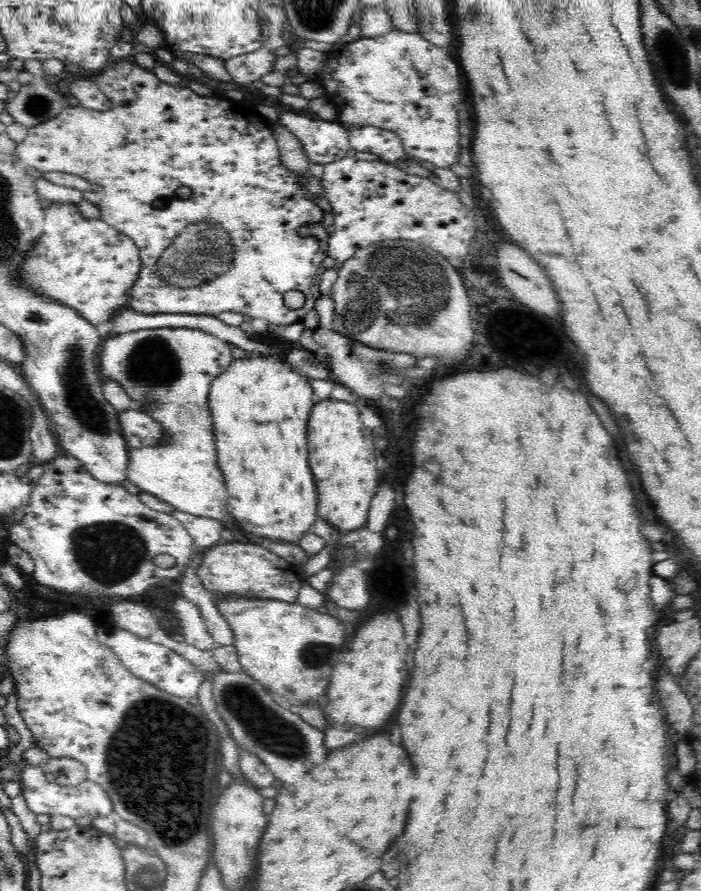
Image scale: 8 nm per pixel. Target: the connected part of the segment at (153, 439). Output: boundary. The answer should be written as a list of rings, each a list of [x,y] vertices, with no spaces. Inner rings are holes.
[[[126,410],[119,412],[118,417],[129,448],[156,446],[165,439],[164,427],[142,411]]]

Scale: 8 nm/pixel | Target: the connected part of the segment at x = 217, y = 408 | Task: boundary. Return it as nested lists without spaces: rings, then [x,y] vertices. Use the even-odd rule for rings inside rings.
[[[282,354],[256,356],[236,360],[211,385],[208,406],[218,448],[218,465],[224,475],[228,504],[233,520],[244,533],[266,540],[281,540],[300,544],[318,517],[318,494],[312,470],[308,466],[308,416],[314,406],[314,392],[308,384],[310,377],[302,376],[288,364]]]

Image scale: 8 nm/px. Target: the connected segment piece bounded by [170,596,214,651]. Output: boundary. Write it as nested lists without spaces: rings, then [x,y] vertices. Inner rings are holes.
[[[178,596],[171,601],[170,610],[178,618],[184,642],[202,650],[212,651],[214,641],[208,632],[208,627],[204,623],[204,617],[198,610],[198,606],[183,596]]]

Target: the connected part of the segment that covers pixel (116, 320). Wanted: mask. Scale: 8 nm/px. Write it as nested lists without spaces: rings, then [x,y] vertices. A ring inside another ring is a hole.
[[[132,307],[120,309],[112,318],[112,331],[116,333],[134,332],[146,330],[146,328],[180,328],[180,316],[178,314],[146,314],[136,312]]]

